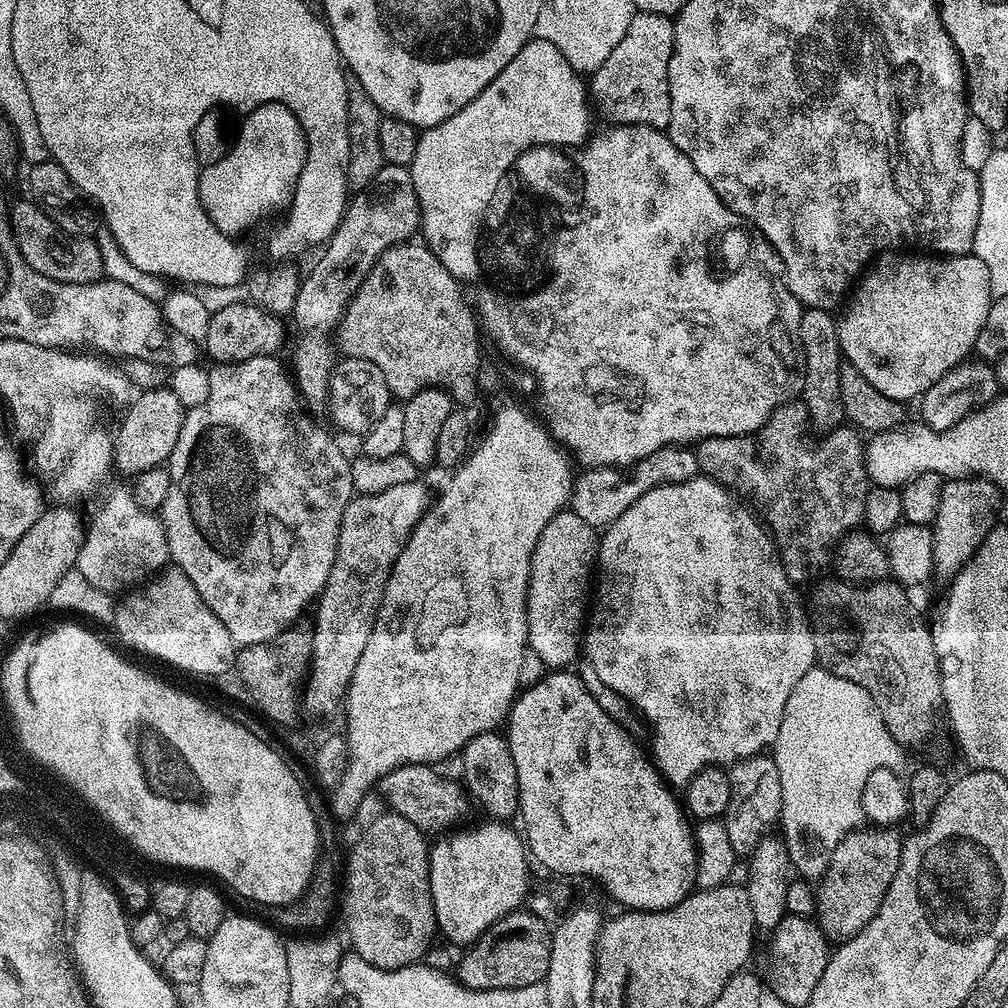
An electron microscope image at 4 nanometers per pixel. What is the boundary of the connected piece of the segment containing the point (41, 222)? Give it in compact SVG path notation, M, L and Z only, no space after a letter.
M25 198L10 208L10 223L16 245L35 272L54 278L63 284L93 284L104 276L104 263L95 239L88 236L73 236L61 230L44 213L44 209L31 199Z

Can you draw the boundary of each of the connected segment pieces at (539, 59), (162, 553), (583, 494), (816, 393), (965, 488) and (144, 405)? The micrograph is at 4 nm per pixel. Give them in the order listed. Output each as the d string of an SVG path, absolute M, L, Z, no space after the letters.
M533 38L522 46L522 50L518 50L518 54L514 54L502 74L498 74L498 78L494 78L494 82L490 82L490 86L486 86L478 98L462 106L462 110L446 118L446 122L420 132L418 150L412 159L410 171L420 203L422 240L439 258L442 266L450 270L455 280L467 282L481 275L478 251L482 243L480 223L504 175L510 170L512 172L519 157L532 148L539 148L540 145L583 145L593 131L591 111L585 77L572 69L558 46Z
M125 487L112 496L112 520L87 521L84 545L76 559L75 571L80 572L90 586L117 594L147 581L169 560L168 539L161 517L155 511L138 506L136 497Z
M671 444L646 458L642 458L634 465L625 467L621 470L614 468L590 468L581 471L575 477L572 485L572 499L570 501L570 510L582 518L591 528L603 530L612 524L642 494L654 490L658 486L667 484L681 484L687 480L695 480L701 475L700 463L696 457L695 451L691 447Z
M804 308L800 314L800 343L804 346L804 387L802 399L808 406L813 425L825 424L825 429L841 427L845 423L839 378L842 367L840 339L836 333L837 317L826 308Z
M965 476L947 481L942 490L938 514L931 525L935 571L951 578L971 560L982 542L997 527L996 511L1002 493L997 484L983 476Z
M161 386L150 388L139 393L140 397L128 408L128 413L124 416L124 421L120 424L120 429L114 432L114 468L119 472L132 472L139 474L167 465L174 450L174 442L178 442L178 434L182 430L182 422L186 409L182 402L178 402L177 395L173 394L171 387Z

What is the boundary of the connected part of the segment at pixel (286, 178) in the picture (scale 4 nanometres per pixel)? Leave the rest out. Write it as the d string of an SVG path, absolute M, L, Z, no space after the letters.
M263 103L245 116L236 144L233 143L219 161L203 165L199 174L199 200L204 212L220 230L231 236L241 235L242 230L250 229L264 216L287 209L308 161L308 140L304 126L284 103Z

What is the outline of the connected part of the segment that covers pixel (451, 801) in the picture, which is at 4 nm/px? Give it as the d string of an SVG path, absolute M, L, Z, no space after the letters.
M403 764L398 770L390 770L390 774L383 776L378 785L378 792L384 795L387 807L402 818L414 822L414 826L418 826L425 834L440 834L445 830L455 829L461 823L459 814L436 812L436 808L464 808L469 800L465 789L459 783L456 785L454 781L439 776L436 771L435 767L427 764Z

